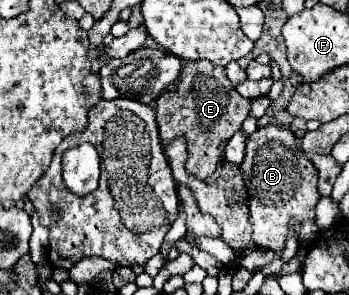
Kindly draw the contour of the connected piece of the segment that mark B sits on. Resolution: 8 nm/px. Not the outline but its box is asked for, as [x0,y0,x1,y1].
[239,126,319,252]

